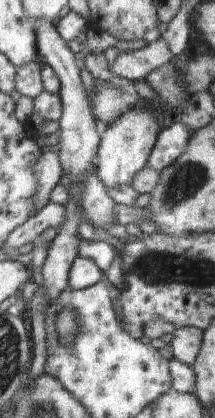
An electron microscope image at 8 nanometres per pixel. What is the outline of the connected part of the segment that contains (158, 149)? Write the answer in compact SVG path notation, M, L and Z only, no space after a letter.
M173 123L165 130L160 131L145 166L161 172L186 150L190 134L188 128L182 123Z

